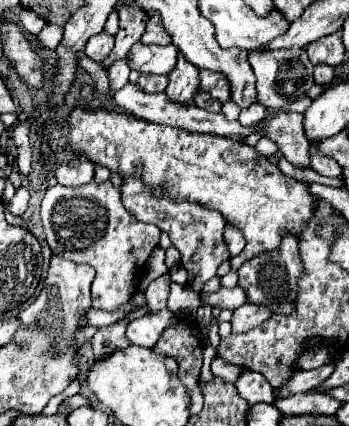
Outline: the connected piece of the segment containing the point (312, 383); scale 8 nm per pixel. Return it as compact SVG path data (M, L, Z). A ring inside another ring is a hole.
M325 364L325 366L319 366L315 370L295 370L295 374L283 382L283 386L275 388L275 396L277 398L287 398L287 396L293 396L293 394L299 394L299 392L309 392L309 390L315 390L323 380L327 380L333 372L333 364Z

